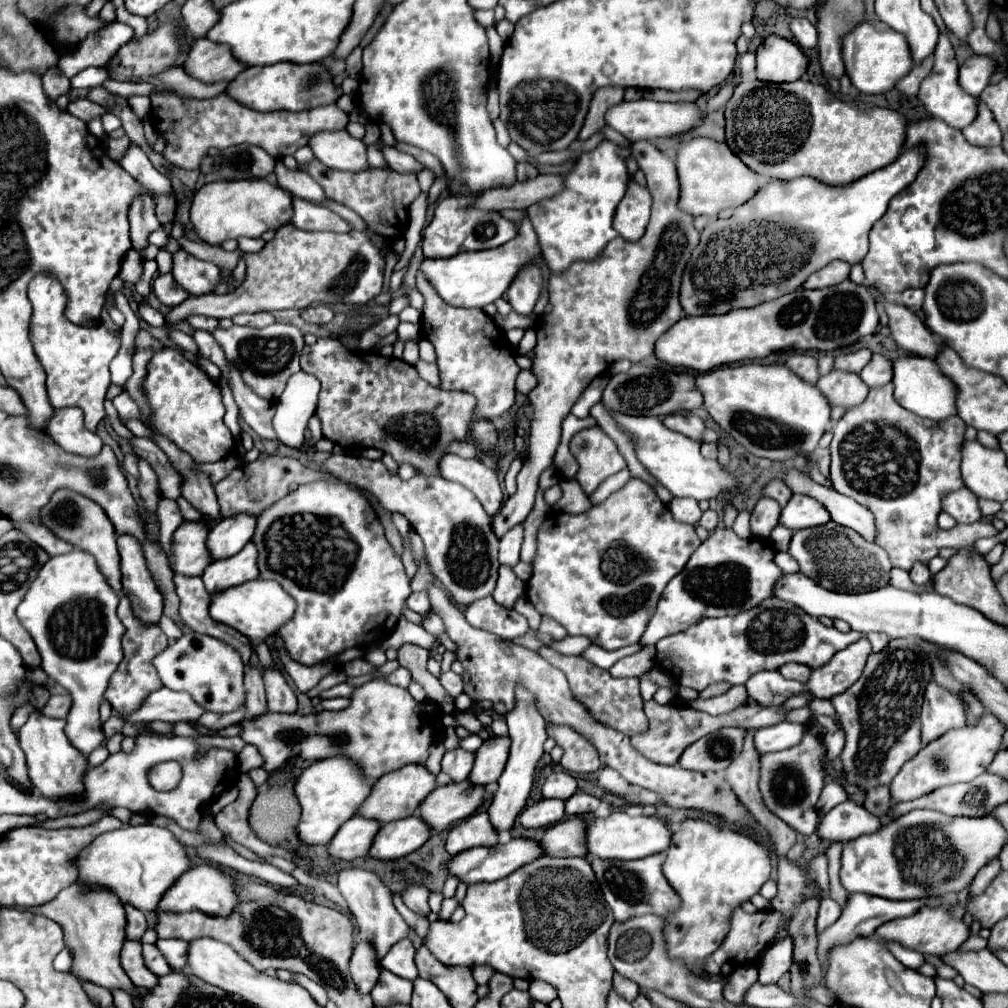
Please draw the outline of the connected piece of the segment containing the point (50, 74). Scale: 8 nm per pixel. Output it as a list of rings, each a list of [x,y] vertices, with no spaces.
[[[50,68],[48,72],[46,72],[46,76],[42,78],[42,82],[44,82],[44,92],[46,92],[46,96],[48,96],[48,100],[56,100],[58,96],[62,96],[62,94],[68,94],[70,92],[70,80],[64,76],[64,74],[60,74],[60,70],[58,68]]]

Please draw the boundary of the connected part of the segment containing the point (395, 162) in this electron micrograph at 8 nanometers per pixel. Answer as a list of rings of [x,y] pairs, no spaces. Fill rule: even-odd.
[[[382,144],[382,154],[384,154],[388,166],[390,166],[392,170],[396,170],[396,172],[420,172],[420,170],[422,170],[422,166],[414,160],[414,156],[404,154],[404,152],[398,152],[398,150],[392,148],[392,146]]]

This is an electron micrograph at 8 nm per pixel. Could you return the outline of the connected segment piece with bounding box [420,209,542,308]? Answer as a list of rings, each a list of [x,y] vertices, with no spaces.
[[[526,209],[523,212],[520,234],[498,248],[480,250],[480,252],[460,252],[452,258],[428,258],[422,262],[420,270],[448,304],[462,308],[484,308],[486,304],[496,302],[506,294],[506,290],[514,282],[514,276],[518,276],[518,272],[526,264],[536,264],[536,266],[540,264],[542,254],[538,248],[538,240]]]

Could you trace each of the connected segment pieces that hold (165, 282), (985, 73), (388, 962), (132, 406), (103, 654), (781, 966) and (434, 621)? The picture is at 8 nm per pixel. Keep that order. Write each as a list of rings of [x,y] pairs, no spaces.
[[[160,274],[154,284],[152,284],[154,294],[158,296],[158,300],[166,306],[178,306],[188,298],[188,292],[182,292],[182,288],[178,288],[176,280],[170,274]]]
[[[974,54],[974,58],[960,66],[960,86],[972,96],[980,96],[980,92],[990,84],[990,78],[996,70],[998,62],[994,58]]]
[[[406,938],[406,940],[400,940],[398,944],[394,944],[390,948],[390,952],[380,960],[380,964],[382,964],[382,968],[394,972],[400,978],[414,980],[418,976],[418,970],[414,964],[414,954],[416,954],[416,948]]]
[[[124,390],[120,396],[116,396],[112,402],[114,402],[114,406],[116,406],[120,418],[138,418],[138,416],[140,416],[140,414],[138,414],[140,410],[138,410],[136,402],[128,396],[126,390]]]
[[[72,550],[68,554],[52,556],[42,566],[36,580],[30,584],[28,594],[16,608],[18,620],[38,646],[44,672],[72,696],[72,708],[66,718],[66,736],[86,756],[104,742],[98,708],[108,680],[122,660],[124,626],[116,616],[118,600],[120,598],[98,570],[94,556]]]
[[[786,938],[778,944],[774,944],[774,948],[770,948],[762,960],[762,966],[758,968],[760,976],[758,982],[760,984],[776,984],[778,978],[790,970],[792,964],[792,940]]]
[[[426,612],[426,614],[424,614],[422,628],[424,628],[426,632],[430,632],[432,636],[438,636],[438,634],[446,632],[446,630],[442,628],[442,620],[438,620],[438,616],[434,616],[434,612]]]

